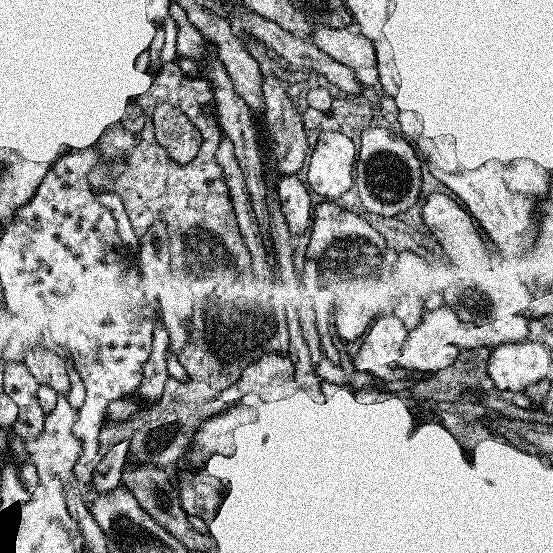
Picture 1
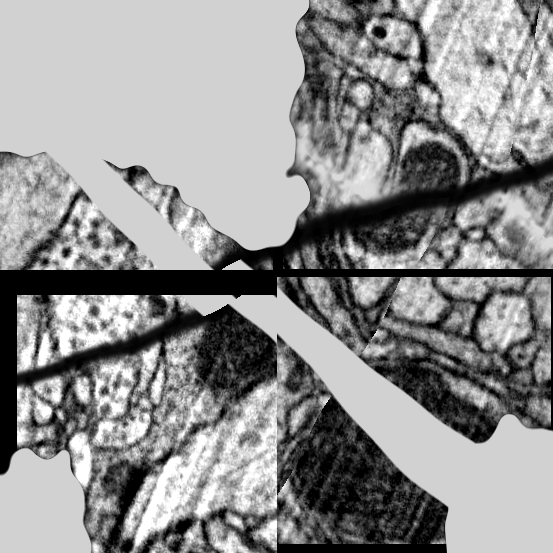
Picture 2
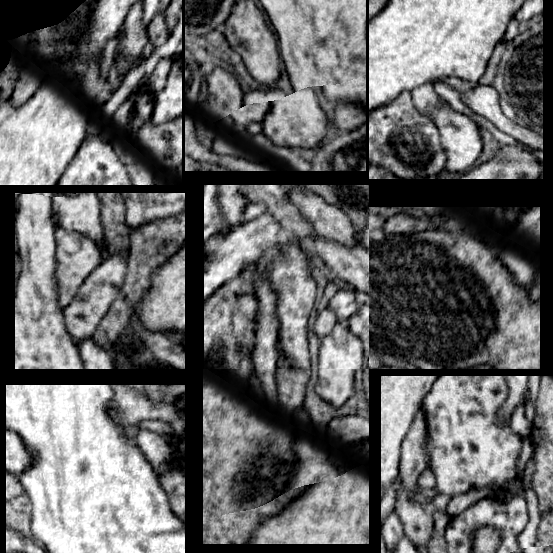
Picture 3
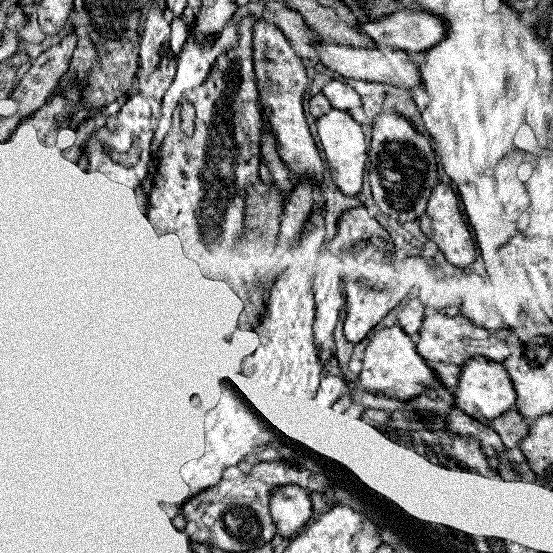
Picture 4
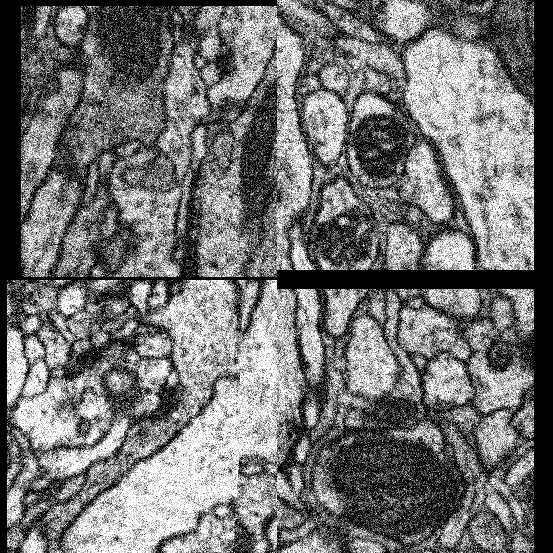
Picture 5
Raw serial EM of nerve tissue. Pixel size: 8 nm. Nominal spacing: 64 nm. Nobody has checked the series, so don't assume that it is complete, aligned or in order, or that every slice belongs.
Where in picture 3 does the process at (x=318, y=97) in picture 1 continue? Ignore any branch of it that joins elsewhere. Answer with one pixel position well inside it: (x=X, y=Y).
(x=344, y=301)

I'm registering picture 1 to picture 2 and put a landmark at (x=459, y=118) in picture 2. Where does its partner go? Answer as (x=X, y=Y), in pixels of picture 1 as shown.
(x=413, y=126)

